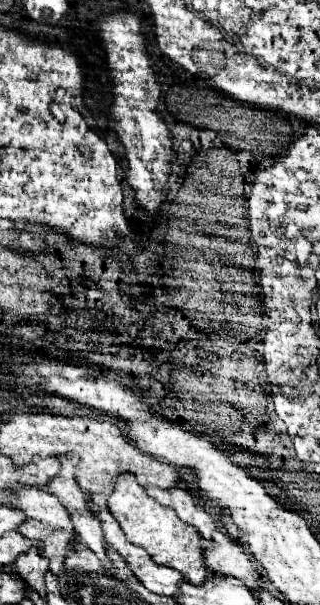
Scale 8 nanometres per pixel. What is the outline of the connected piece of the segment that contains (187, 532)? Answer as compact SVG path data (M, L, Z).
M131 473L119 475L115 483L115 491L109 495L107 507L113 513L113 517L119 521L125 537L131 543L143 547L155 563L177 569L183 575L183 579L193 585L201 585L201 581L205 581L207 567L205 567L203 547L201 547L203 537L197 533L197 529L183 523L173 513L173 509L163 507L155 499L151 499Z

